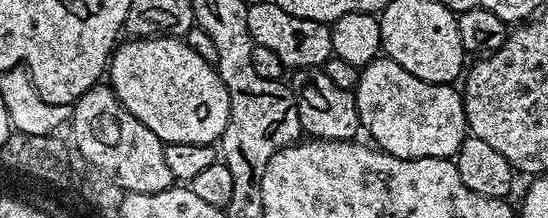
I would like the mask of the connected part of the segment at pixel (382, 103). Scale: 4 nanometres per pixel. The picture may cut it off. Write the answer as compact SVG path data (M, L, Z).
M378 56L360 70L355 88L361 129L373 136L376 148L396 157L452 158L467 136L465 102L453 88L419 79L390 57Z

